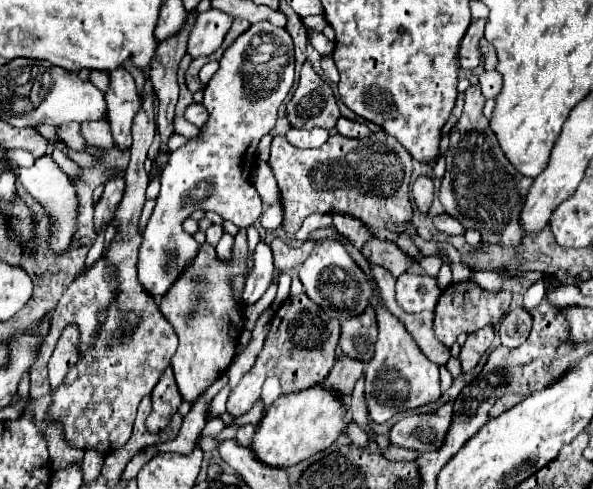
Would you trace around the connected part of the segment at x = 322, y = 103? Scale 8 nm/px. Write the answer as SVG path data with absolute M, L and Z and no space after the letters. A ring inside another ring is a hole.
M304 62L300 72L300 84L296 94L288 102L288 120L294 128L322 126L332 130L340 118L340 110L334 92L326 80L322 80L310 62Z

